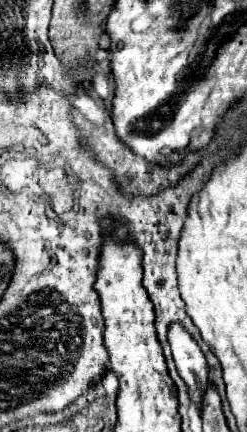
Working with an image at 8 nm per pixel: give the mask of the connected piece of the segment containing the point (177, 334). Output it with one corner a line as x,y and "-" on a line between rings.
169,324
167,340
173,352
173,360
177,364
179,376
185,380
189,390
193,392
193,402
199,408
199,400
209,384
209,368
205,356
191,334
181,324

